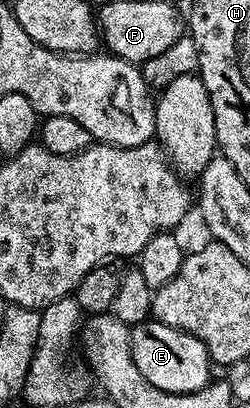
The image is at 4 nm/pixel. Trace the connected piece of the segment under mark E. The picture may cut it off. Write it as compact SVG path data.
M156 322L132 325L129 337L135 366L139 366L139 374L143 374L151 386L159 386L164 392L198 392L210 383L209 352L199 338Z

